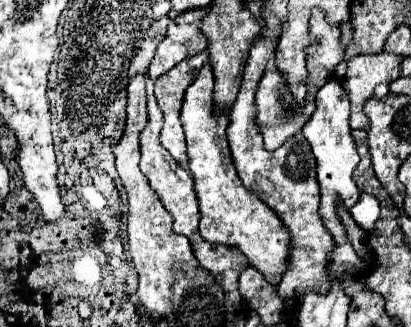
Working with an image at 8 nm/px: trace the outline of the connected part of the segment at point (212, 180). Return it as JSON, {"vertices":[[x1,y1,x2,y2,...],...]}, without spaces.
{"vertices":[[206,66,198,72,196,80,190,84,182,106,182,126,188,144,188,168,194,176,194,186,200,202,200,236,212,244,230,244,246,254,248,262,258,268,270,284,278,284,288,270,290,260,290,232,284,222,246,190,236,174,232,154,226,140,228,116,214,116,212,112,212,88,214,76,212,68]]}

